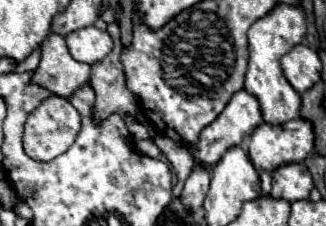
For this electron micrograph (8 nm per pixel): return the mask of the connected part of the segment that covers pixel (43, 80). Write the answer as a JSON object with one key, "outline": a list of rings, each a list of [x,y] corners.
{"outline":[[[49,35],[49,41],[41,45],[41,61],[31,77],[33,85],[69,99],[79,87],[89,83],[89,65],[73,61],[61,35]]]}

